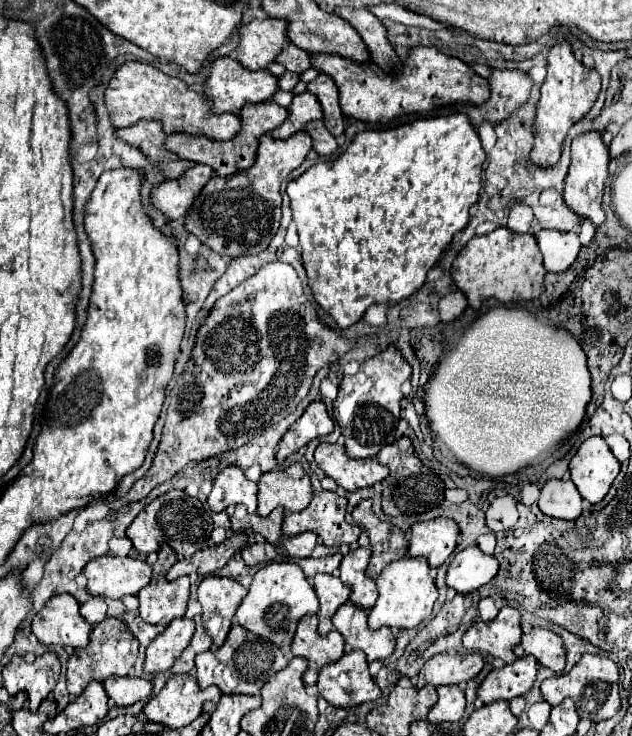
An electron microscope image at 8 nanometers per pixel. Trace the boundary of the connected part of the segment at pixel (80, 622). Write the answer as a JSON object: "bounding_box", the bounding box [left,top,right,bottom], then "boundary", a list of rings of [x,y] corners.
{"bounding_box":[31,595,91,647],"boundary":[[[71,595],[51,597],[47,605],[31,621],[33,635],[43,645],[85,647],[89,643],[91,625],[79,615],[79,603]]]}

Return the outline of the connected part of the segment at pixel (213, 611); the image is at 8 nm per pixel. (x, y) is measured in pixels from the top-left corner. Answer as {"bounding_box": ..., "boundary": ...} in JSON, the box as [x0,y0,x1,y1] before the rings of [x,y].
{"bounding_box":[197,575,247,647],"boundary":[[[209,575],[201,581],[197,597],[203,605],[203,627],[217,647],[223,645],[231,629],[233,615],[245,595],[247,589],[229,577]]]}

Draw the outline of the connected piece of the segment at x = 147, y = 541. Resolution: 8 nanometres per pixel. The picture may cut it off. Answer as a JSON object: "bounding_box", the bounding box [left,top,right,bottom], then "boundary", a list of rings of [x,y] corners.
{"bounding_box":[127,489,213,557],"boundary":[[[173,489],[151,501],[129,525],[127,537],[131,539],[133,547],[141,555],[149,555],[159,549],[161,543],[167,543],[173,547],[173,551],[179,557],[191,557],[195,551],[207,549],[211,541],[213,521],[211,521],[211,509],[203,505],[199,499],[189,497],[185,491]]]}

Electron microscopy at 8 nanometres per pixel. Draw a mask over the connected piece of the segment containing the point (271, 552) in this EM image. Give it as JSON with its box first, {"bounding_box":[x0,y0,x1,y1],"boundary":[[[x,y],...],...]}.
{"bounding_box":[241,543,279,567],"boundary":[[[255,543],[255,545],[249,545],[241,551],[243,555],[243,561],[253,567],[253,565],[259,565],[259,563],[269,563],[269,561],[275,561],[279,557],[279,549],[271,543]]]}

